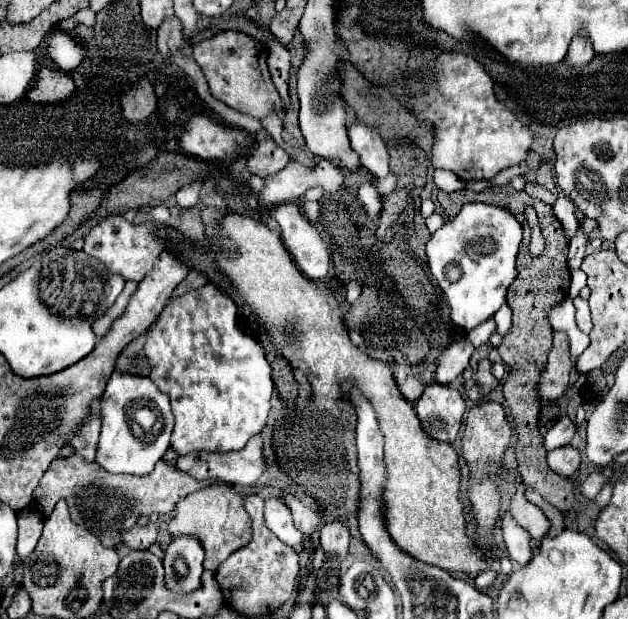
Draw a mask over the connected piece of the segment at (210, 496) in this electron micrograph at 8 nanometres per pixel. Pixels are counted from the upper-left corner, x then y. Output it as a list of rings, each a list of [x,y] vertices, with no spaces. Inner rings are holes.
[[[210,484],[194,494],[188,494],[182,498],[176,506],[176,516],[172,518],[168,526],[172,536],[182,534],[194,534],[200,538],[206,558],[204,568],[210,572],[216,572],[218,566],[234,552],[246,546],[252,540],[252,520],[248,518],[248,512],[244,510],[244,494],[236,492],[232,484]]]

